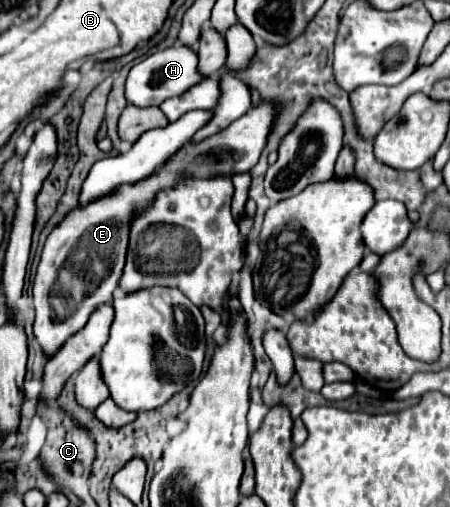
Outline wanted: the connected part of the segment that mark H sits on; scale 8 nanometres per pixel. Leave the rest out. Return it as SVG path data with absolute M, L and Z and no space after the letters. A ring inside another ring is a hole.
M174 44L170 48L158 50L138 64L132 66L126 80L126 100L136 106L160 106L166 98L182 96L188 88L198 84L202 76L198 76L198 54L194 48L186 48L184 44Z

